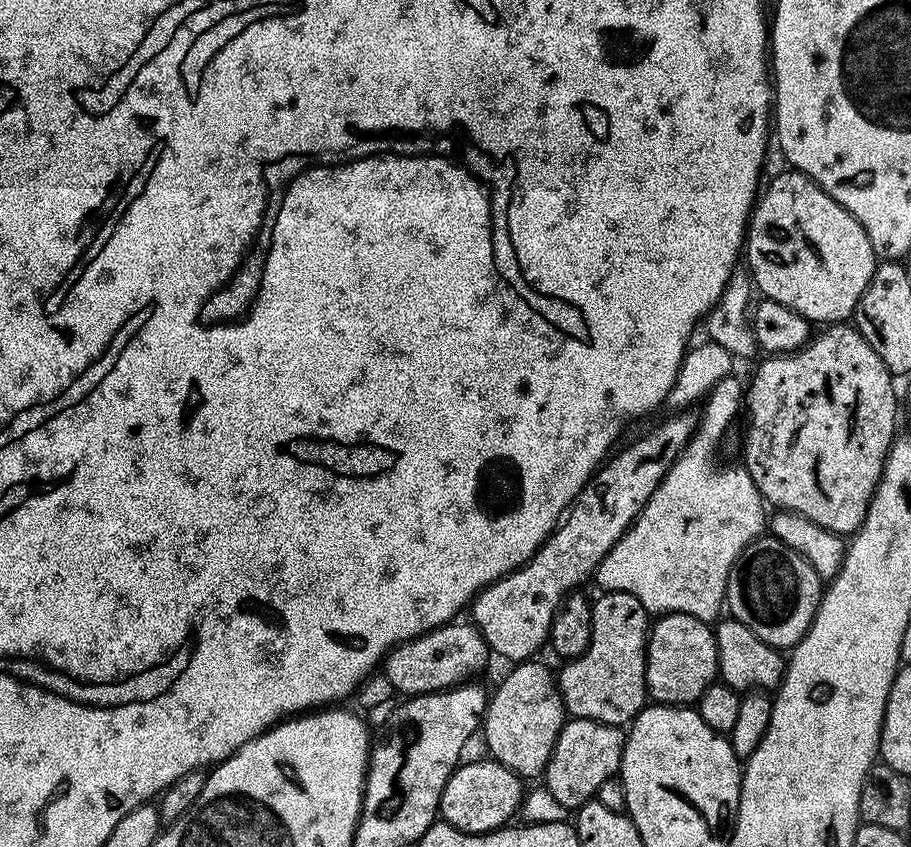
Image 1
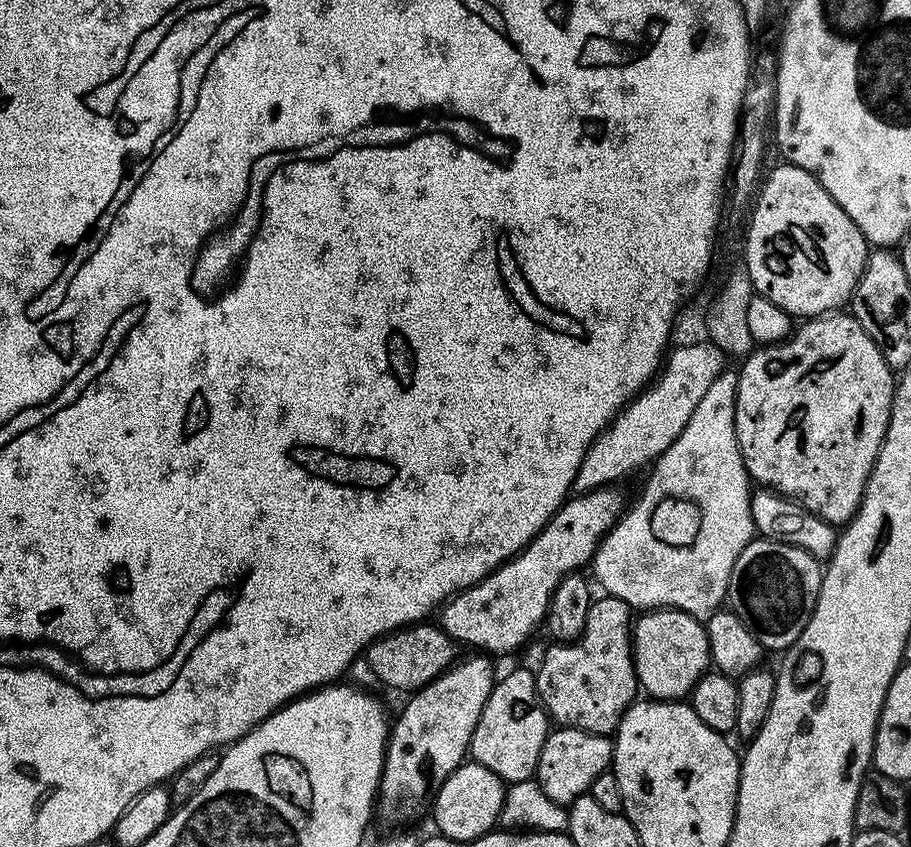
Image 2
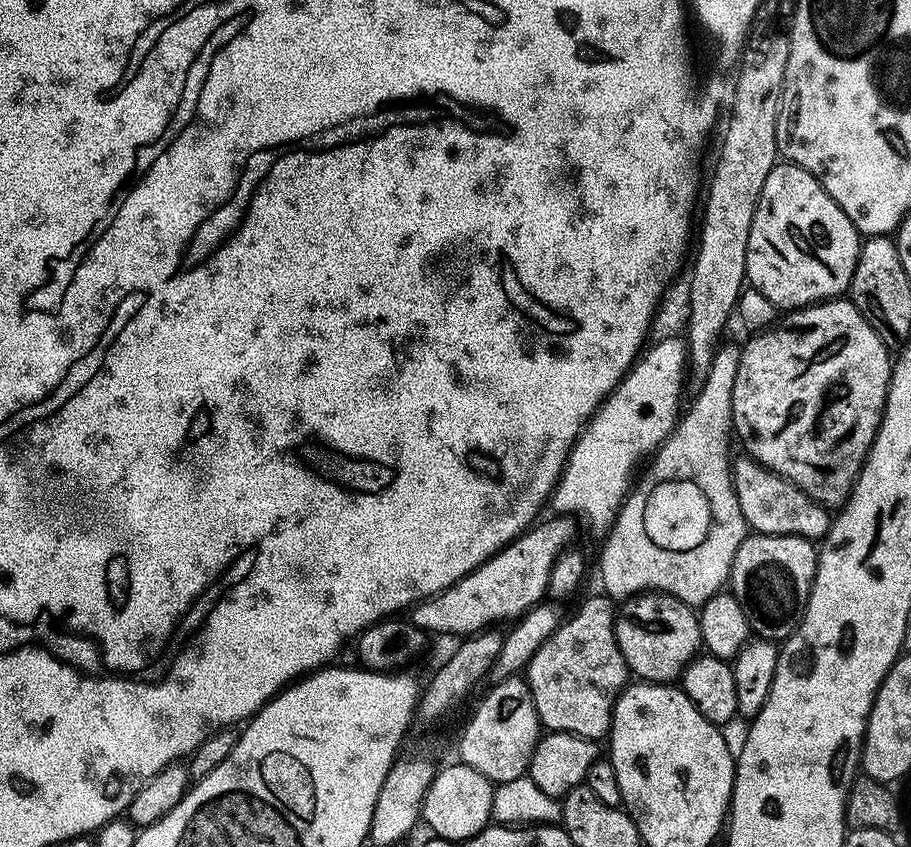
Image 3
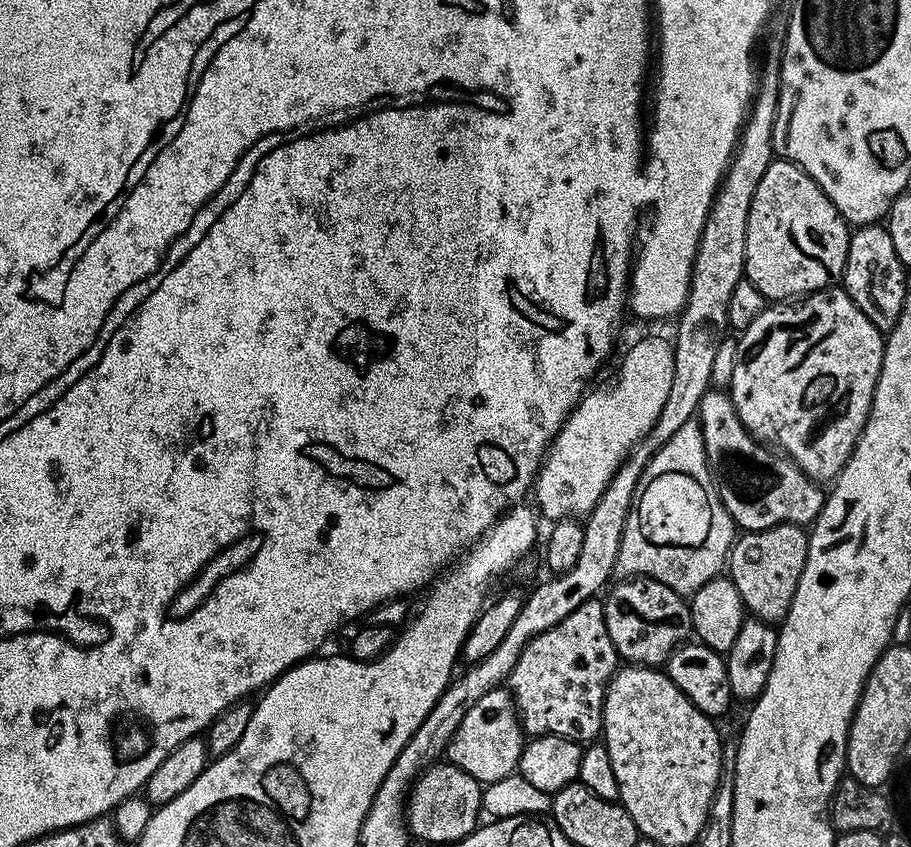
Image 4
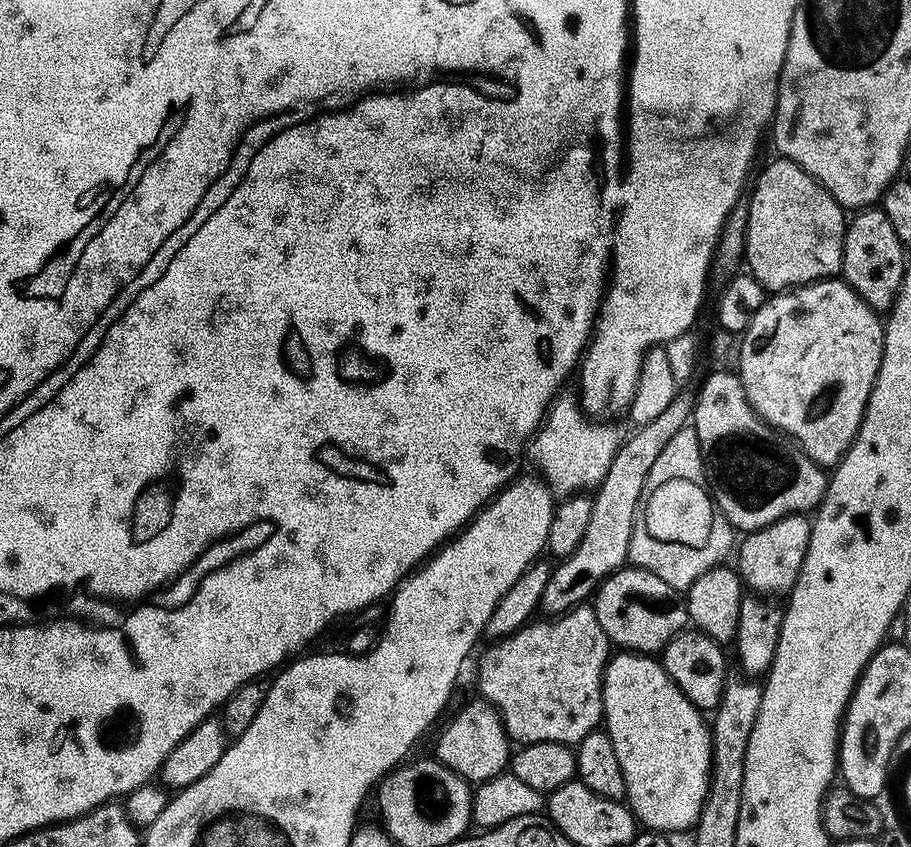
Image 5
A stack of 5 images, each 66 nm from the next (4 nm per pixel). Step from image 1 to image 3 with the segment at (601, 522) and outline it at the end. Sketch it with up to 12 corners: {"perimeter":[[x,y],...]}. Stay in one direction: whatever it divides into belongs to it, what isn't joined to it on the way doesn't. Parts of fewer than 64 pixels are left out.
{"perimeter":[[577,521],[521,532],[410,623],[467,638],[545,599]]}

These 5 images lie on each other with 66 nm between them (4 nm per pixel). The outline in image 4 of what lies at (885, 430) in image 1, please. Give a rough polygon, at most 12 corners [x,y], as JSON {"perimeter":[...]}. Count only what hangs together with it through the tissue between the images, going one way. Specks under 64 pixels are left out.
{"perimeter":[[840,286],[765,307],[730,395],[754,439],[835,481],[885,337]]}

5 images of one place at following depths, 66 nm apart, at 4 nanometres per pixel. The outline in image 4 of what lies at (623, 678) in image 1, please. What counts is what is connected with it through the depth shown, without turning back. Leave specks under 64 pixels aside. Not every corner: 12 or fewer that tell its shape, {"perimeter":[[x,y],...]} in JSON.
{"perimeter":[[604,601],[534,637],[508,675],[529,737],[592,742],[618,667]]}

